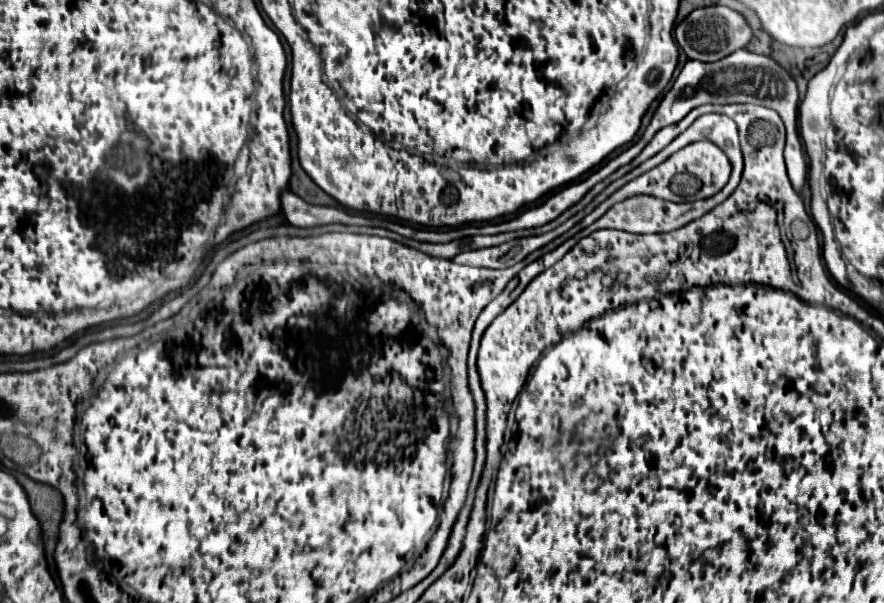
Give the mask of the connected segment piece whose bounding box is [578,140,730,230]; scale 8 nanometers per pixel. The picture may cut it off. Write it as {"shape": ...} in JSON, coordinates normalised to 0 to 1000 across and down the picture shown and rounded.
{"shape":[[[794,232],[794,235],[785,235],[785,239],[778,239],[776,245],[767,249],[760,262],[756,262],[753,269],[749,269],[747,275],[733,282],[731,289],[717,295],[715,302],[710,302],[708,308],[704,308],[699,318],[695,318],[688,332],[683,332],[672,352],[667,352],[656,371],[654,378],[663,378],[667,375],[670,368],[674,368],[679,358],[686,355],[686,348],[690,348],[695,338],[708,332],[708,328],[715,328],[715,325],[724,325],[724,322],[733,322],[733,325],[742,325],[747,332],[756,332],[756,335],[785,335],[785,332],[796,332],[796,328],[803,328],[808,325],[810,318],[814,318],[821,302],[826,295],[826,269],[824,262],[819,259],[819,252],[801,235],[801,232]]]}

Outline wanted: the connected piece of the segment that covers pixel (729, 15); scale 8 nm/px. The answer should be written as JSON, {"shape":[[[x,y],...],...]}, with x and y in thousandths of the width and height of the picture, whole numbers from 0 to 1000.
{"shape":[[[821,10],[790,13],[765,43],[765,66],[767,66],[769,80],[776,86],[776,93],[781,100],[792,100],[792,103],[808,103],[808,100],[814,100],[814,96],[828,90],[830,83],[844,80],[848,63],[851,63],[851,46],[846,43],[844,30]]]}

